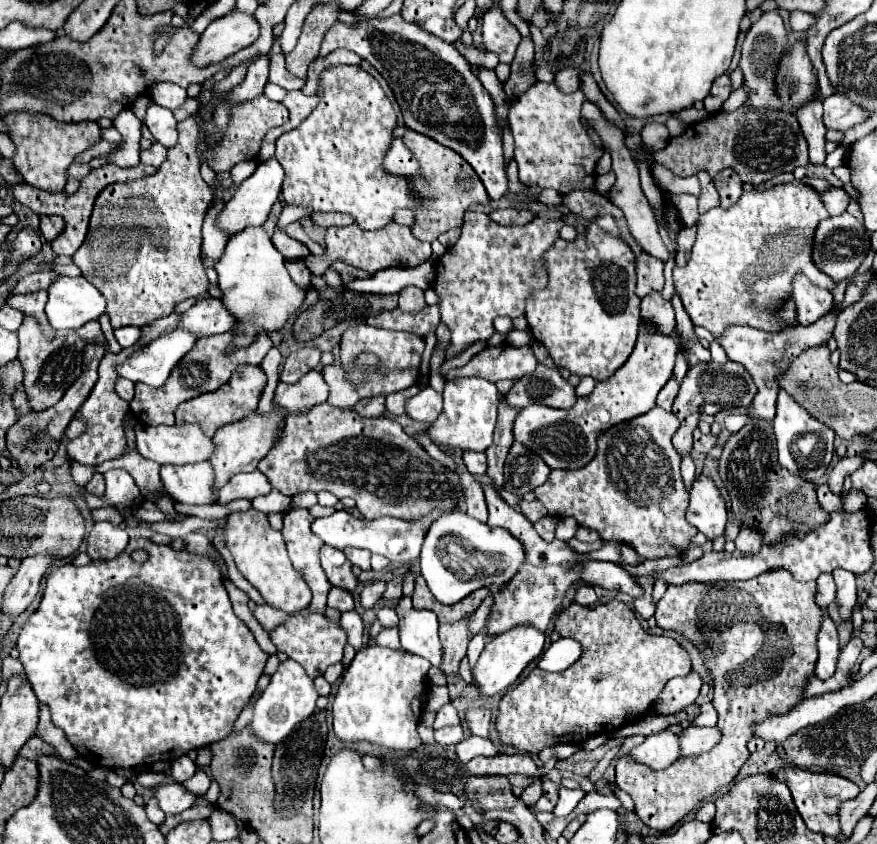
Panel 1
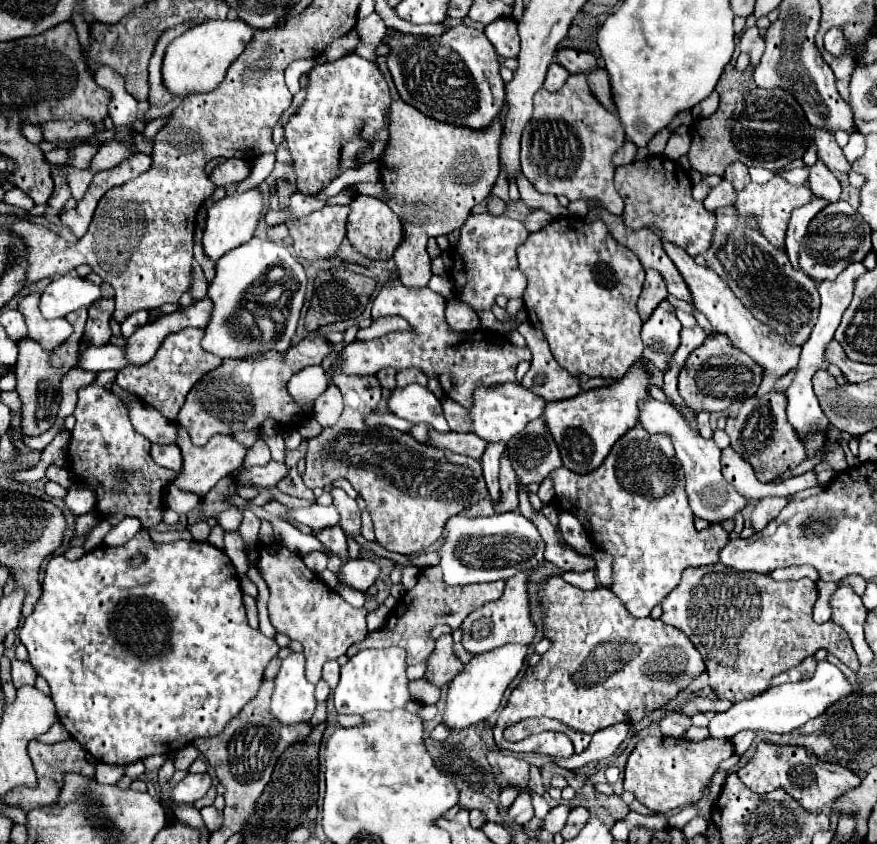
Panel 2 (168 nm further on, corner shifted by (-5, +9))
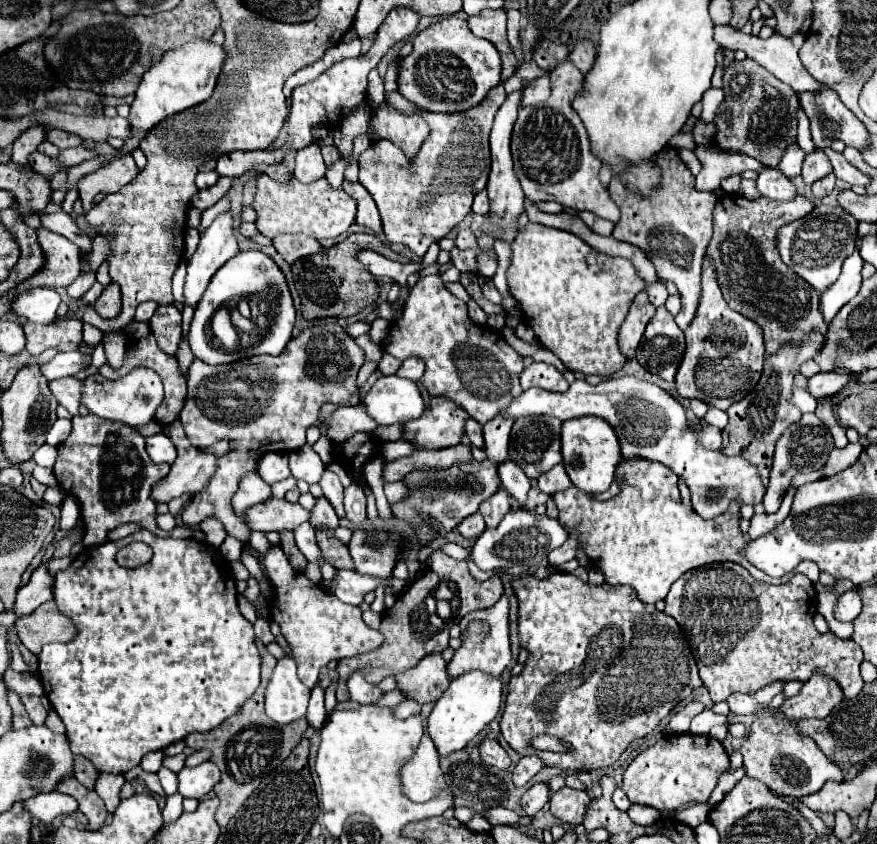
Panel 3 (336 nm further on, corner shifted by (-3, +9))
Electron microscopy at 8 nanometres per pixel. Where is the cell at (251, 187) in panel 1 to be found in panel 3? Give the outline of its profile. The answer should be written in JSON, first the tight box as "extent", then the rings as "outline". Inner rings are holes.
{"extent":[185,211,239,307],"outline":[[[223,211],[203,231],[195,255],[187,261],[185,301],[191,307],[197,305],[215,271],[237,253],[239,245],[233,233],[233,217],[229,211]]]}

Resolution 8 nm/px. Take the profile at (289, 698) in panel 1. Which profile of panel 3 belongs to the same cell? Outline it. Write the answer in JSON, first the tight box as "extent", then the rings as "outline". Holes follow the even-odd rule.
{"extent":[265,657,309,723],"outline":[[[283,657],[277,661],[277,667],[269,679],[265,693],[265,711],[277,723],[293,723],[307,715],[309,693],[295,669],[293,657]]]}

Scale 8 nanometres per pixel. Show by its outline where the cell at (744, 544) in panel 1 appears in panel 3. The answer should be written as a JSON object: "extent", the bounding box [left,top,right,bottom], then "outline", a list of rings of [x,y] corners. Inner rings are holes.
{"extent":[763,413,833,513],"outline":[[[807,413],[801,417],[799,423],[791,425],[783,437],[777,441],[777,447],[775,447],[775,461],[773,461],[773,469],[771,469],[771,481],[767,485],[767,493],[763,497],[763,507],[765,507],[765,513],[775,513],[781,505],[781,499],[791,483],[791,479],[797,475],[797,473],[809,473],[813,469],[823,469],[825,463],[827,463],[827,457],[829,453],[833,451],[833,437],[831,433],[827,431],[827,427],[821,423],[821,419],[815,415],[815,413]]]}

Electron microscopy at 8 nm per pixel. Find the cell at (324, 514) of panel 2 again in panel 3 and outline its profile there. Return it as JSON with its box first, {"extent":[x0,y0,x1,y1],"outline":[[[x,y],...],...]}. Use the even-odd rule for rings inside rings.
{"extent":[247,499,309,531],"outline":[[[267,499],[253,505],[247,511],[249,527],[253,531],[283,531],[297,529],[301,523],[309,521],[309,511],[299,503],[289,503],[285,499]]]}

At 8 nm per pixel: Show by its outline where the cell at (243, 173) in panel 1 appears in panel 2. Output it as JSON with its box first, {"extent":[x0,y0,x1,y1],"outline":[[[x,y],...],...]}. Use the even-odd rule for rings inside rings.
{"extent":[209,159,249,187],"outline":[[[227,159],[225,163],[217,165],[209,179],[217,185],[217,187],[225,187],[225,185],[231,185],[231,183],[241,183],[245,177],[249,175],[249,167],[247,167],[247,161],[243,159]]]}

